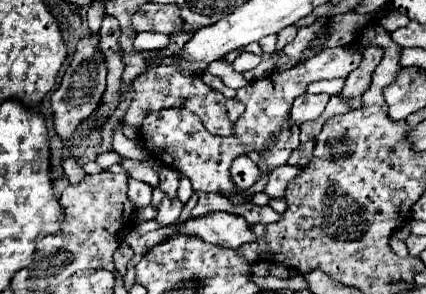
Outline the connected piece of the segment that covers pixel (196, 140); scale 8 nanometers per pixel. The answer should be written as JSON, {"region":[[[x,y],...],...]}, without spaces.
{"region":[[[342,46],[342,48],[324,48],[316,58],[296,64],[286,72],[272,72],[266,78],[250,82],[246,88],[240,88],[236,100],[240,100],[246,110],[236,120],[234,132],[230,136],[210,134],[200,118],[184,110],[184,100],[178,100],[172,108],[152,112],[142,124],[142,144],[154,160],[180,170],[196,192],[236,192],[236,186],[230,176],[230,166],[234,158],[248,154],[250,150],[262,150],[266,142],[276,138],[280,124],[290,116],[290,108],[296,96],[306,92],[306,86],[314,80],[346,78],[362,60],[362,46]]]}

